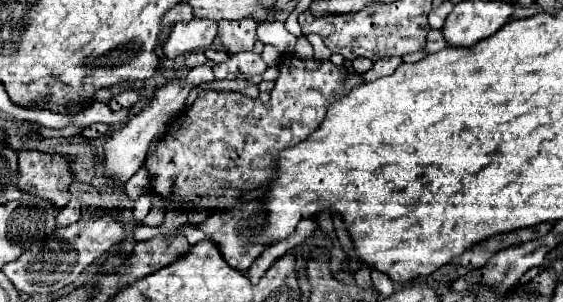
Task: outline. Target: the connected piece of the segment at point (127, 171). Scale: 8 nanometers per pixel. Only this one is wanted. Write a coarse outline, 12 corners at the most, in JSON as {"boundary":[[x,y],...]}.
{"boundary":[[213,61],[155,91],[103,145],[103,177],[117,189],[145,163],[147,149],[215,81]]}

